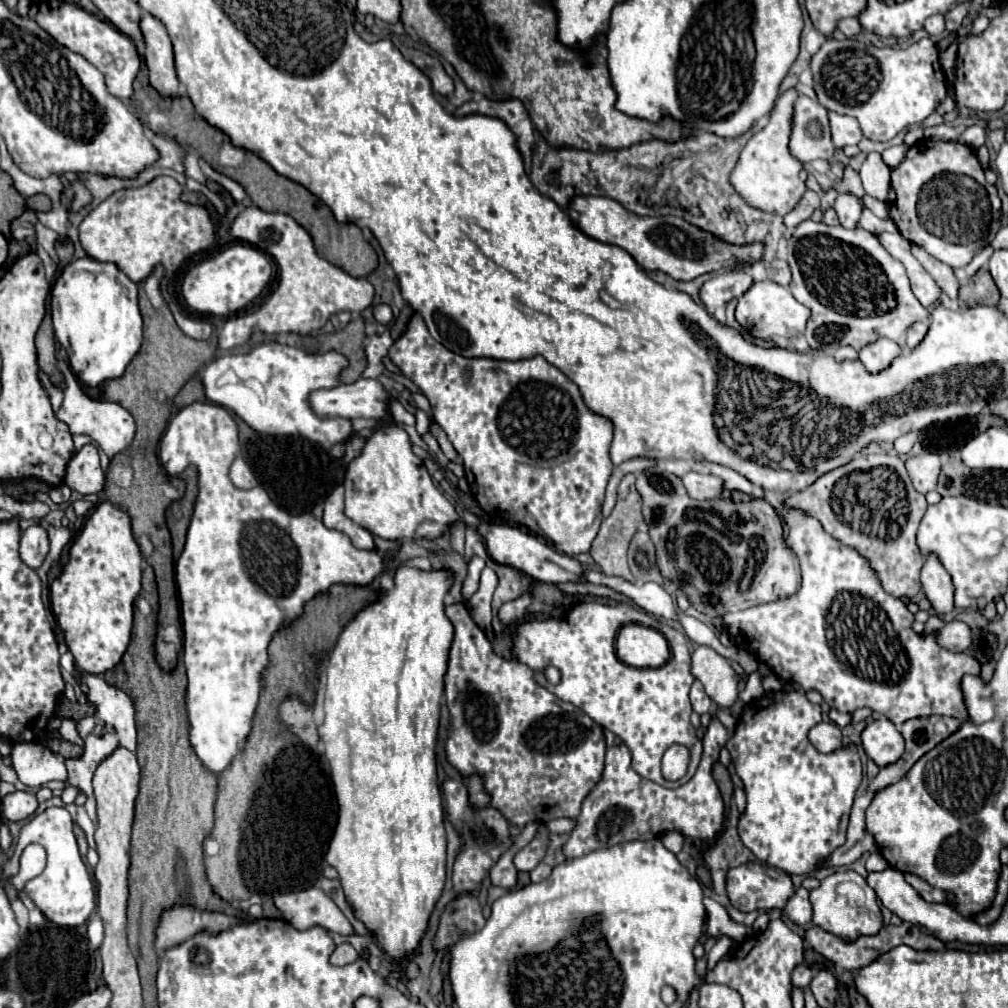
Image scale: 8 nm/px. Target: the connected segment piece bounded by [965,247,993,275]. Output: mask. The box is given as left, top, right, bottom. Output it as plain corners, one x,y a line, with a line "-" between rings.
985,247
981,253
977,253
975,257
973,257
973,261
965,267
967,271
969,271
969,275
973,275
973,273
977,273
979,269
983,269
985,265
987,265
987,261
989,261
989,257
991,257
991,253
993,253
993,247

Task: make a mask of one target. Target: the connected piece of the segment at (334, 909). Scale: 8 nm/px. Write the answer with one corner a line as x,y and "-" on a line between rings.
317,887
277,895
275,905
283,913
283,919
299,931
323,927
339,935
353,933
353,927
341,909

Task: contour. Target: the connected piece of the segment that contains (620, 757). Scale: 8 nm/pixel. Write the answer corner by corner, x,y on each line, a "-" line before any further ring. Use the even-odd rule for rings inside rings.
717,715
711,717
711,725
703,737
703,759
691,781
677,789
661,787
631,769
631,753
625,743
613,745
605,755
605,771
597,789
585,799
583,811
577,817
577,825
565,845
567,857
583,857
597,849
607,849
617,843
633,839
657,839
665,831
679,831
687,837
713,841
723,827
725,805
719,787
713,779
713,765
719,761
719,751
729,739
729,731
721,725

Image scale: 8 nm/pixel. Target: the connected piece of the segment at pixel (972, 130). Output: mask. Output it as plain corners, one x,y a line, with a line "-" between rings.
971,125
971,127
967,127
967,131
963,131
963,133
959,135
959,141
965,143
967,147
971,147
971,149
979,149
979,147
985,143
987,133
989,133
987,127

